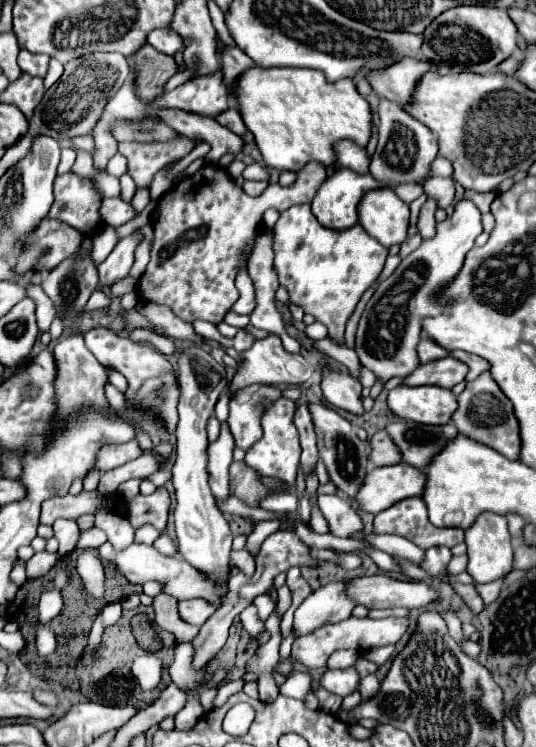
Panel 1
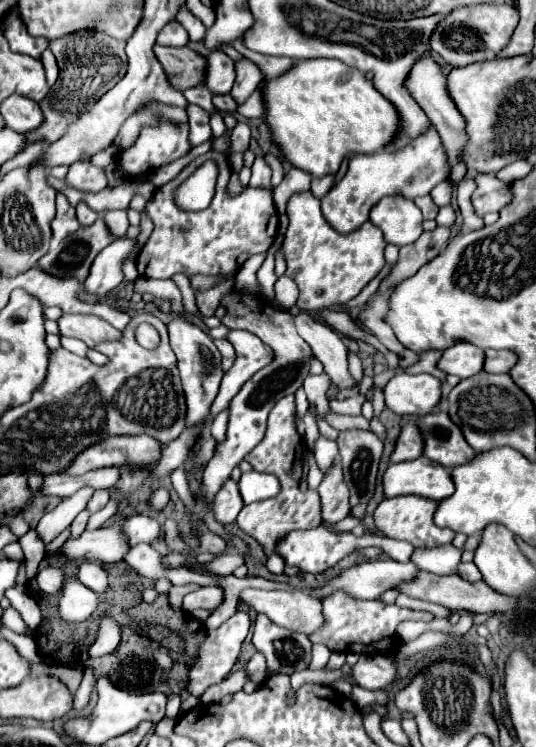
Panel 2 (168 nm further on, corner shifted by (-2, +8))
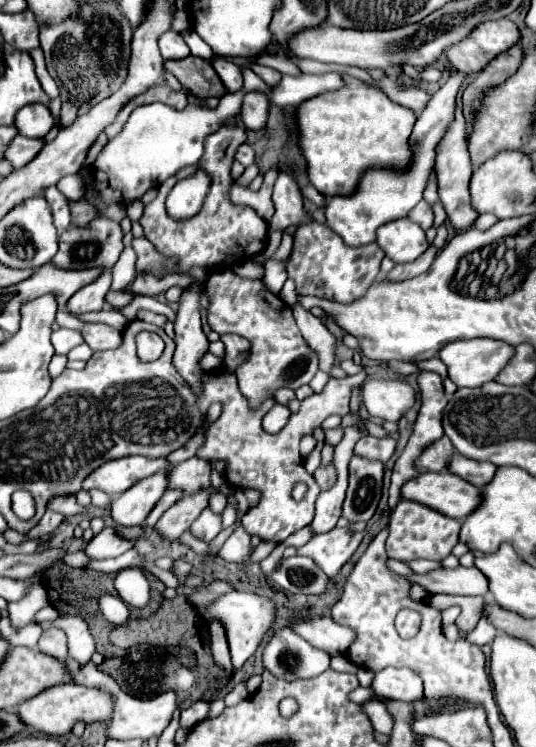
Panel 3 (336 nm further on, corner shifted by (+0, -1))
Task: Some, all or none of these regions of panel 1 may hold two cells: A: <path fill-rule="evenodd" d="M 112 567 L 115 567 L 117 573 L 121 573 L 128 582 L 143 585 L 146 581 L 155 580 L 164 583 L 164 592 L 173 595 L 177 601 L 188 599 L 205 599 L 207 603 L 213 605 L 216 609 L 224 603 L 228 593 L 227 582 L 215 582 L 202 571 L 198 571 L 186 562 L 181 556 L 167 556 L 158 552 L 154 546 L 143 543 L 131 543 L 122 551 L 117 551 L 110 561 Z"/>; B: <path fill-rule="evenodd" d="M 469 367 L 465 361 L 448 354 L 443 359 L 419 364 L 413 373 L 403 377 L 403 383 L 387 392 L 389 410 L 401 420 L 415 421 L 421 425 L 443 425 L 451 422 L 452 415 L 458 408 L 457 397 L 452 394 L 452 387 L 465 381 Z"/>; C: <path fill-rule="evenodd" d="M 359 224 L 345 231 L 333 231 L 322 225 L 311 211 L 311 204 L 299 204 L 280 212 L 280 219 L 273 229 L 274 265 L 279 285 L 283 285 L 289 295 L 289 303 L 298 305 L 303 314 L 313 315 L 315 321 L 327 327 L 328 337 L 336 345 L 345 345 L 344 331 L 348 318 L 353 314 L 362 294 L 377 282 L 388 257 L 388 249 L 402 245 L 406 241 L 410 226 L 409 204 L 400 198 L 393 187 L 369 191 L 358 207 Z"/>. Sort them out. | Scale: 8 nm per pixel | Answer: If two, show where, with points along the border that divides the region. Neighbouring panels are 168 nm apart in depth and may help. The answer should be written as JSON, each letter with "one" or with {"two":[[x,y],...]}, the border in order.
{"A":"one","B":{"two":[[402,383],[411,385],[436,384],[450,389]]},"C":{"two":[[359,223],[373,237],[387,249]]}}

